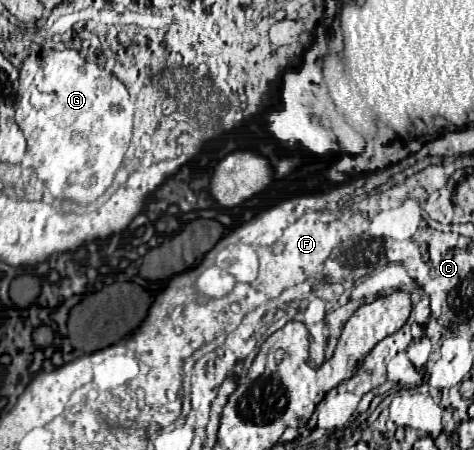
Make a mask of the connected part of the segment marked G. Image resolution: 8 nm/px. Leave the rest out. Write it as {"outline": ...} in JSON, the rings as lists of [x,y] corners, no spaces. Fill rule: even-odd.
{"outline":[[[44,49],[30,57],[20,67],[20,101],[16,103],[16,123],[28,141],[32,167],[44,181],[46,189],[56,199],[72,199],[92,203],[110,185],[128,151],[132,137],[134,103],[124,83],[94,61],[86,61],[76,49]]]}

